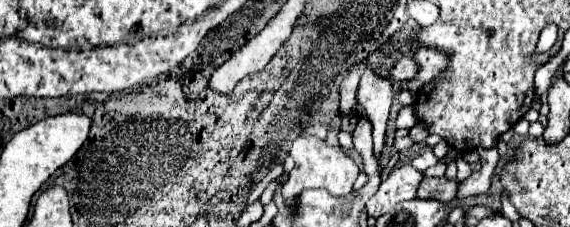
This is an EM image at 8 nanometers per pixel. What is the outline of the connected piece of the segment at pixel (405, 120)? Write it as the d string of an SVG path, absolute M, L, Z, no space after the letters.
M411 105L411 107L403 107L403 109L399 111L395 123L397 123L399 129L411 129L411 127L417 123L417 117L415 117L415 109L413 109L413 105Z

